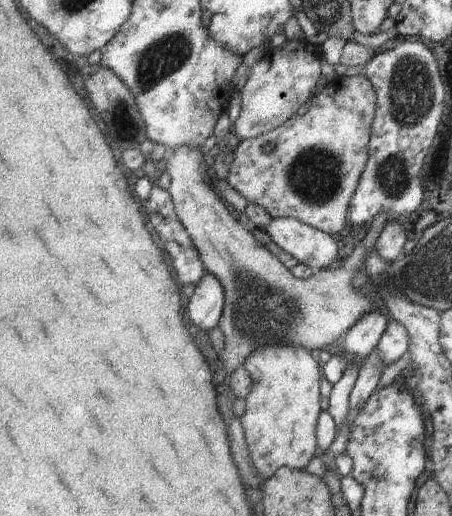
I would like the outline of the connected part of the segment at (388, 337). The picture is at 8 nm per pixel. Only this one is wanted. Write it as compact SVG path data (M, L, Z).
M392 320L379 341L381 358L385 367L396 363L406 351L409 351L411 337L406 326L398 320Z

